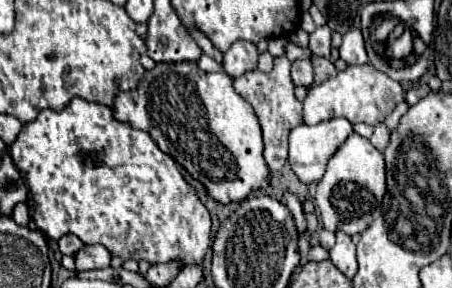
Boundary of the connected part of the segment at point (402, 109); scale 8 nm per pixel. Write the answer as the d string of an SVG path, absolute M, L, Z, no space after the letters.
M406 101L400 103L384 121L390 131L396 129L400 123L400 118L407 112L409 106Z

